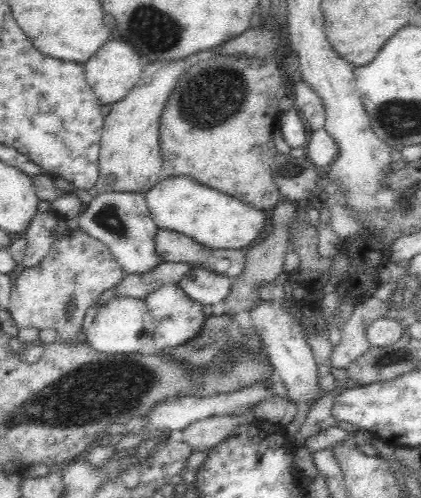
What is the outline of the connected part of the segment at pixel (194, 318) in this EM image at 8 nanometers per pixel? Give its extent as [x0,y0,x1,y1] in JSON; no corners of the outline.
[145,284,205,351]

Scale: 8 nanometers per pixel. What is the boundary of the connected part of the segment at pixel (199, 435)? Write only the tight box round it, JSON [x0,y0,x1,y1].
[181,415,255,452]

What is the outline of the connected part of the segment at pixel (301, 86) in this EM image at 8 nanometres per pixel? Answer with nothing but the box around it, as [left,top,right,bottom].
[293,80,325,131]

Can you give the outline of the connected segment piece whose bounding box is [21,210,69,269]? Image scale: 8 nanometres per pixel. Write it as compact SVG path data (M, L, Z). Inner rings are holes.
M51 210L38 212L25 231L27 246L22 255L24 262L22 262L21 268L37 266L50 252L54 242L68 231L64 218L57 216Z

